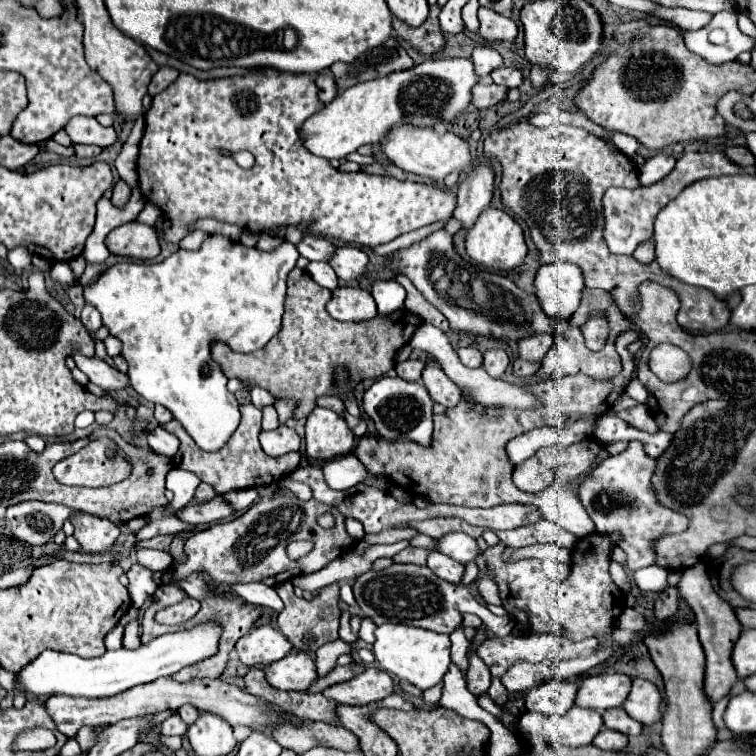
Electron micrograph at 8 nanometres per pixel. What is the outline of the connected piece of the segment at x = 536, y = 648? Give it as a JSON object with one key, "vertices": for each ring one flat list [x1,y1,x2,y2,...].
{"vertices":[[528,633,522,637,488,637,476,651,476,655,488,665,492,677,502,679,502,675,518,661,526,661,526,663,542,663,546,659,574,659,574,657,588,657,596,651,596,639,584,639,584,641,570,641,562,635,552,635,552,633]]}

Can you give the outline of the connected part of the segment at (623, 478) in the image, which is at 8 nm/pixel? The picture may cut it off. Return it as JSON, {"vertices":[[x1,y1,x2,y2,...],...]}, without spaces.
{"vertices":[[630,441,628,449,620,455,604,459,590,477,580,485,580,501,592,517,596,531,604,535,618,533,620,539,616,545,626,553,626,569,638,571,652,565,652,541,664,533,682,531,682,515,664,507,654,489,652,475,656,471,658,457,650,457,644,451,644,443]]}

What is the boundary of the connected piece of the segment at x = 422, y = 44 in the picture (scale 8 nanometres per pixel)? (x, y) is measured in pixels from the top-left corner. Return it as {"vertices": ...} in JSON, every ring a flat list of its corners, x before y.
{"vertices":[[438,5,430,7,428,19,424,21,424,25,420,25,416,29,404,25,404,21,394,19,394,31,396,31,396,35,410,41,410,45,414,49,418,49,420,53,424,53,424,55,440,51,442,45,444,45,444,35,442,35,440,25,438,25,438,13,440,13]]}

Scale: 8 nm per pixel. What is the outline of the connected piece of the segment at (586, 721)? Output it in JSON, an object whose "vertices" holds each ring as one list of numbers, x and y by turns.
{"vertices":[[572,707,562,717,550,717,550,745,584,747,604,729,602,715,592,709]]}

